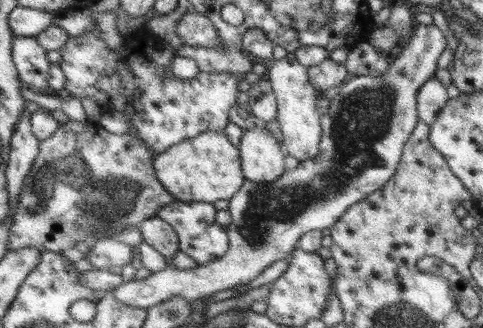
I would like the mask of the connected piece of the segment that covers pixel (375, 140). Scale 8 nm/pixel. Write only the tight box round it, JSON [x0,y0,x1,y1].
[114,22,446,310]

